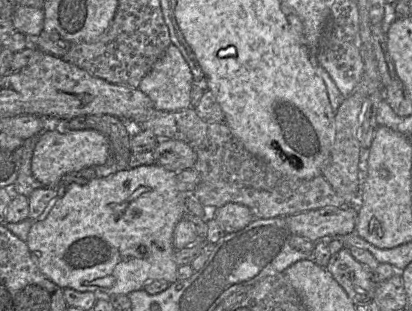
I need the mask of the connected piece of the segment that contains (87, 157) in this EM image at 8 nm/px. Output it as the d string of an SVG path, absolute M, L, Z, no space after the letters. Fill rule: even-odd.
M48 118L48 126L40 134L35 146L31 162L32 174L44 186L56 186L65 175L103 165L108 159L110 141L104 134L93 129L62 129L66 121L68 120Z

